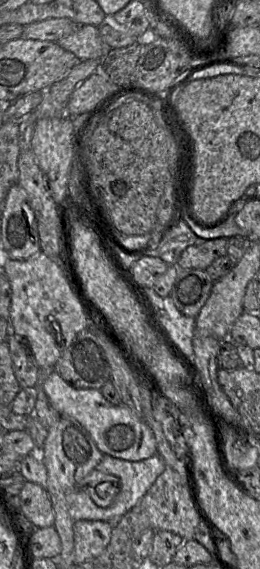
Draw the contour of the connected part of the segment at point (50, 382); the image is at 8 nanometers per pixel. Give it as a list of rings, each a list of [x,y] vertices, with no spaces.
[[[56,371],[51,372],[42,388],[52,405],[85,428],[103,455],[127,461],[142,461],[157,454],[154,434],[151,428],[126,405],[113,405],[98,389],[76,389],[68,384]]]

